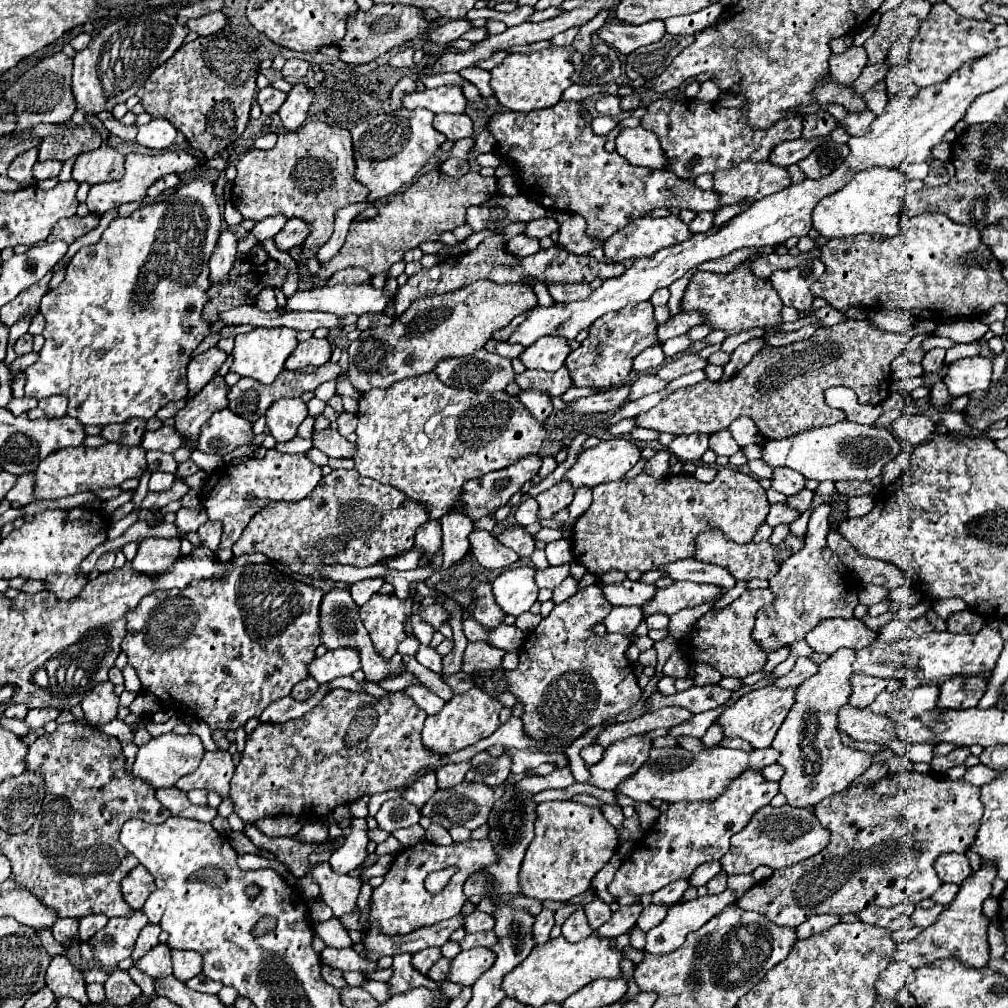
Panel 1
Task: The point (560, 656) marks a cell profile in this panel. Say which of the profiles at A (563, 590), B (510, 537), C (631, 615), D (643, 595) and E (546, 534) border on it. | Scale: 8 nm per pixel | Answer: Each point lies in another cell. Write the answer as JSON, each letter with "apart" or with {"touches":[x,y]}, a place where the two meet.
{"A":{"touches":[566,599]},"B":"apart","C":{"touches":[618,633]},"D":{"touches":[605,596]},"E":"apart"}

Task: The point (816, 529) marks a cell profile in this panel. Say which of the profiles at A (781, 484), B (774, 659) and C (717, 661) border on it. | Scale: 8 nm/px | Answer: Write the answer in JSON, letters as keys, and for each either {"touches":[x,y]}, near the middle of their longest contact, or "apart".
{"A":"apart","B":{"touches":[778,648]},"C":{"touches":[755,620]}}

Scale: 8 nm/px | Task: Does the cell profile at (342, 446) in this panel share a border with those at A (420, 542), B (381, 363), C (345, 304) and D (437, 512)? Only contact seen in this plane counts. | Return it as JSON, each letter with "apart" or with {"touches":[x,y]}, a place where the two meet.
{"A":"apart","B":"apart","C":"apart","D":{"touches":[356,450]}}

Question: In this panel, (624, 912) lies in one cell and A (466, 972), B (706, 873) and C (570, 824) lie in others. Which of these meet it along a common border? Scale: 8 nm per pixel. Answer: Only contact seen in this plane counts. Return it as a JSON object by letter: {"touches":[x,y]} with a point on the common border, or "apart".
{"A":"apart","B":"apart","C":"apart"}

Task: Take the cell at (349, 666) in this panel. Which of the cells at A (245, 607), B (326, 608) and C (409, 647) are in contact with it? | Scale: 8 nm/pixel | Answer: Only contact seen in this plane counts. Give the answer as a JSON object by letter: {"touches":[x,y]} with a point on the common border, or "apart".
{"A":{"touches":[307,666]},"B":{"touches":[341,647]},"C":"apart"}

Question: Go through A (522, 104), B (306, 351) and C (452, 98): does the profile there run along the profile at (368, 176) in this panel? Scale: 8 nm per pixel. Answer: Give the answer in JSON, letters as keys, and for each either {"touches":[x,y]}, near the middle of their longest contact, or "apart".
{"A":"apart","B":"apart","C":{"touches":[420,107]}}

